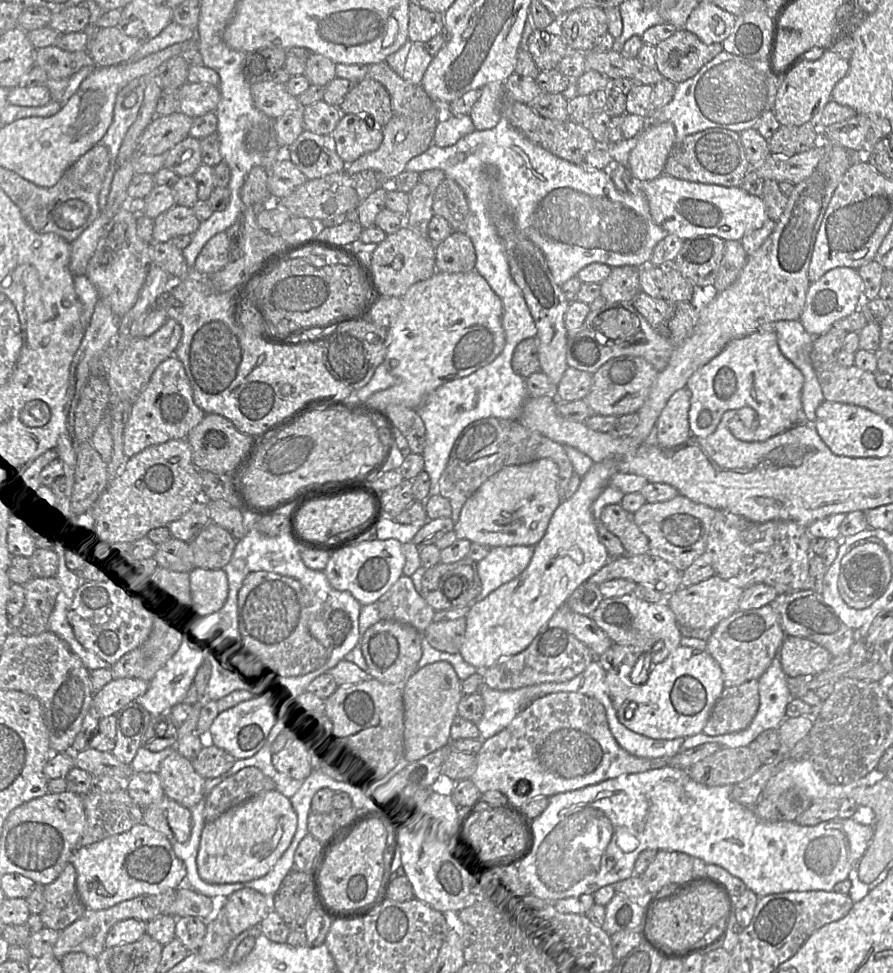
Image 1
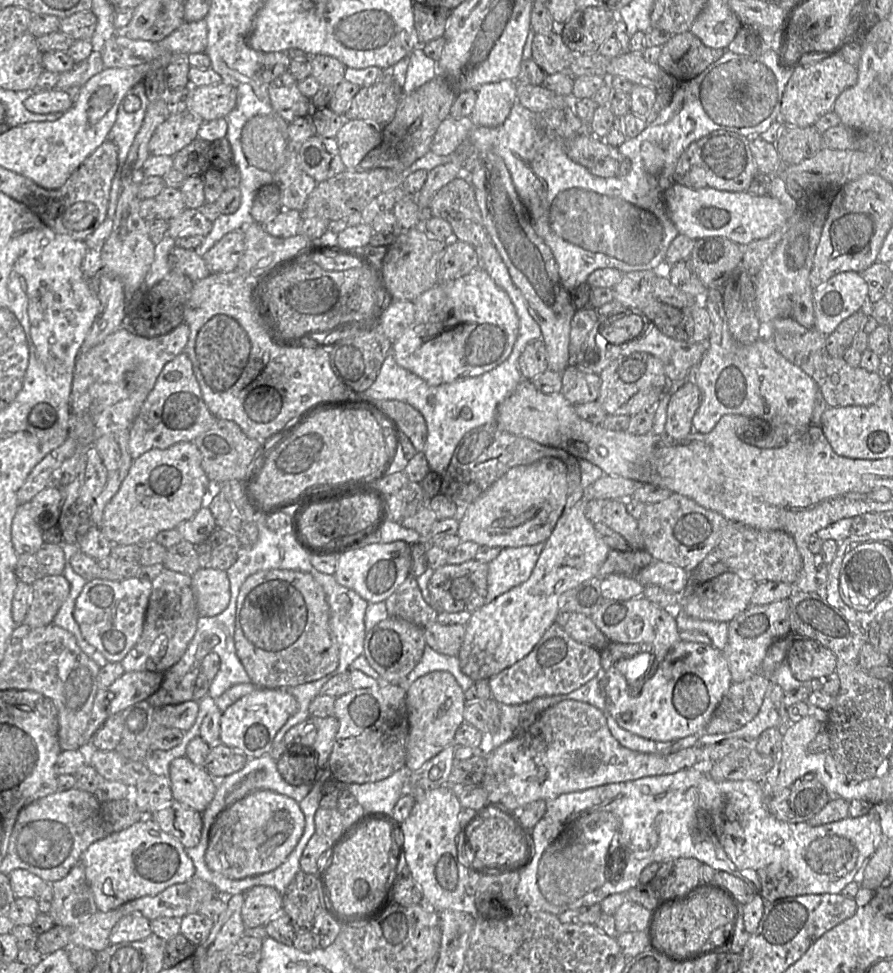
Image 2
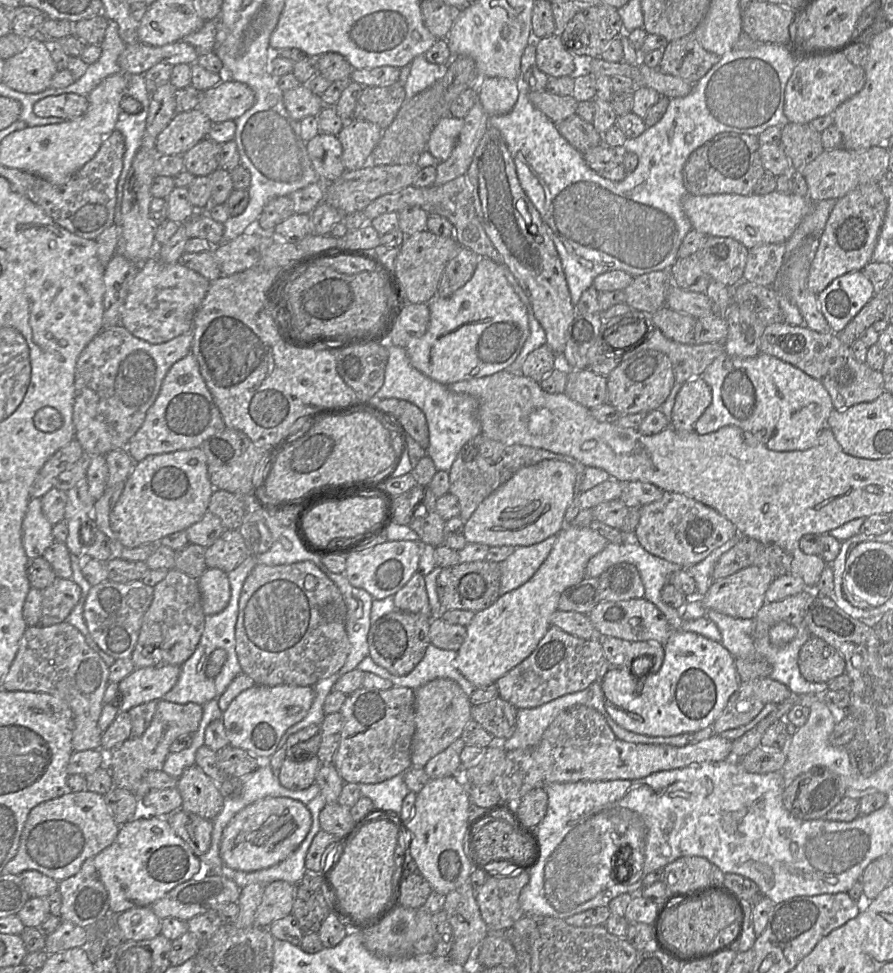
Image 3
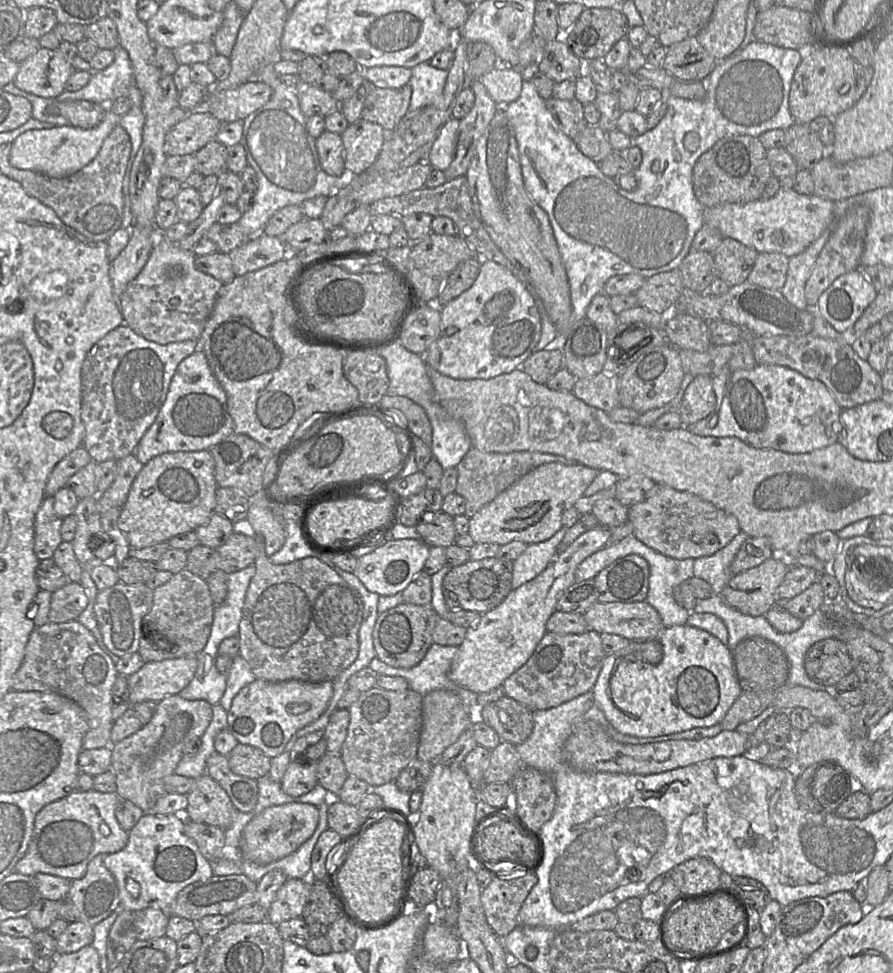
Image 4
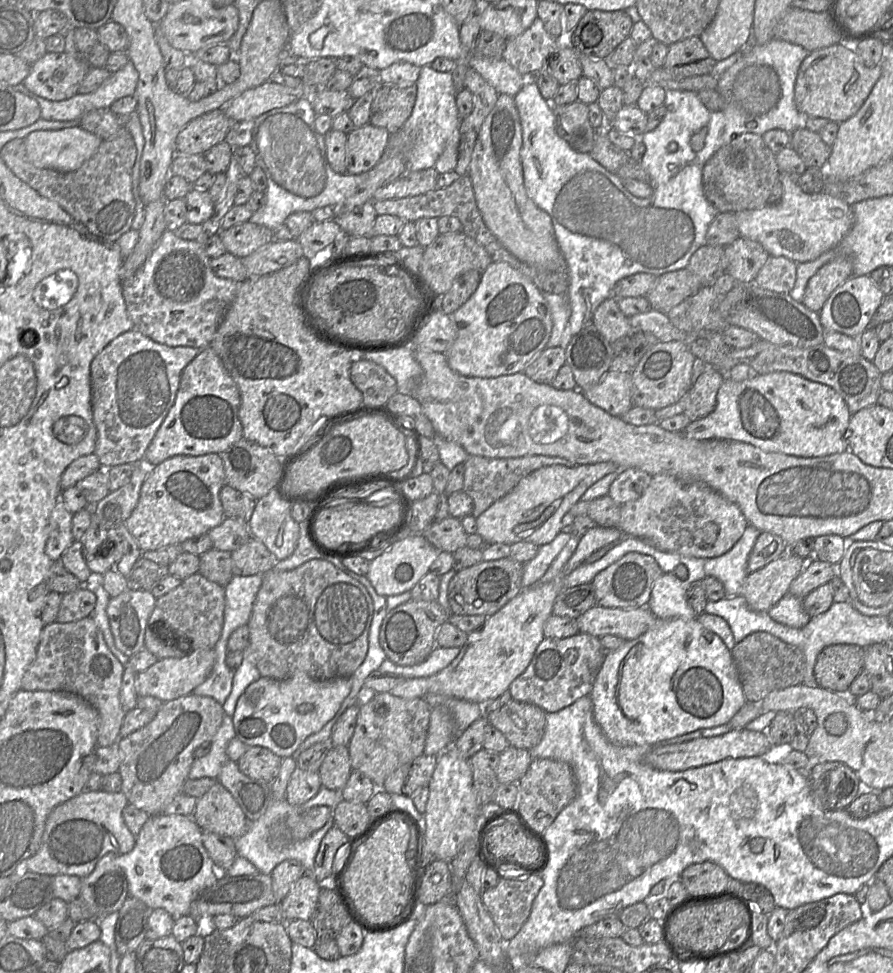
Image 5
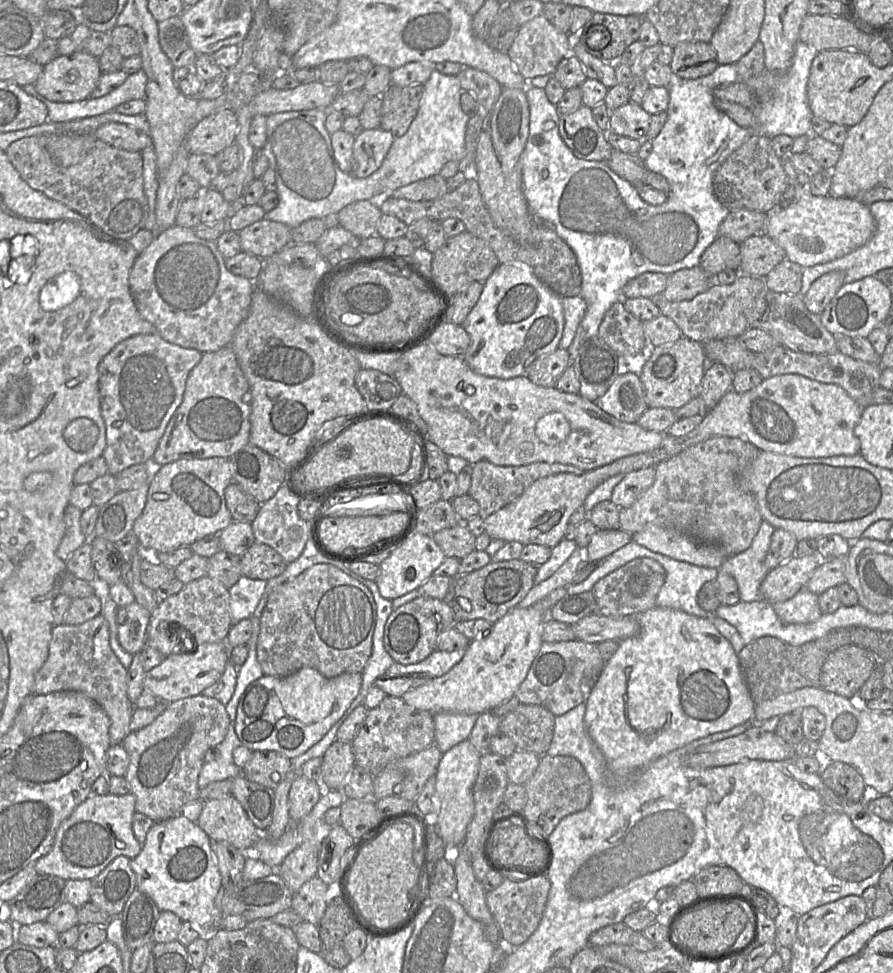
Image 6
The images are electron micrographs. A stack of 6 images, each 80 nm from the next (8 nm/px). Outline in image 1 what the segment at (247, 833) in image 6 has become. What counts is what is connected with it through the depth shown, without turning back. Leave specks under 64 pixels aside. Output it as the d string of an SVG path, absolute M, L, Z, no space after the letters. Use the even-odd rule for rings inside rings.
M176 750L161 762L160 770L157 774L160 777L165 796L184 807L190 809L204 800L206 796L205 779L195 771L191 761Z

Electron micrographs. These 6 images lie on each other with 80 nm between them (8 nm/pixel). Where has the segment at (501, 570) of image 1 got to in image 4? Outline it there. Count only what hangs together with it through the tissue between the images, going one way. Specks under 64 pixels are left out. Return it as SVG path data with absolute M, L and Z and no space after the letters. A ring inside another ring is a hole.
M562 527L550 539L535 544L528 544L526 550L516 558L512 569L512 589L539 575L554 559L562 542L566 529Z

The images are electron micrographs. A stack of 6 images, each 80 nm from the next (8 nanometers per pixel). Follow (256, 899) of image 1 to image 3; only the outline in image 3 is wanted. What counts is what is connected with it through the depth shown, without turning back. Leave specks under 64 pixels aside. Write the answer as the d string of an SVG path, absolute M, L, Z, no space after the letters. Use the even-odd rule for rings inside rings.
M275 881L266 885L261 904L255 918L255 925L269 927L273 922L291 915L296 884Z

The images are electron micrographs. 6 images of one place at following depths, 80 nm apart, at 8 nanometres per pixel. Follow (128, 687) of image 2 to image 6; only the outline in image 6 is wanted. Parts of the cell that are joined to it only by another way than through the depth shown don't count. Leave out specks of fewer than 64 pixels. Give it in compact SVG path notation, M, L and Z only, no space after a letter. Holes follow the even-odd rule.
M193 641L185 649L189 649L189 651L172 653L165 657L158 666L146 671L144 678L145 691L166 703L200 695L205 688L214 684L221 677L226 664L230 661L230 647L226 641L202 644L196 644Z

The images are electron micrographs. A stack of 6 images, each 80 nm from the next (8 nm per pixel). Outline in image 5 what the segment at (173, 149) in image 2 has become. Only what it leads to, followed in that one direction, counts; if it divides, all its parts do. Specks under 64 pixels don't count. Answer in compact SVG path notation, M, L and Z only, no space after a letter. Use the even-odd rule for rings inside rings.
M214 110L191 120L177 135L177 154L203 155L214 145L225 141L233 125L223 110Z

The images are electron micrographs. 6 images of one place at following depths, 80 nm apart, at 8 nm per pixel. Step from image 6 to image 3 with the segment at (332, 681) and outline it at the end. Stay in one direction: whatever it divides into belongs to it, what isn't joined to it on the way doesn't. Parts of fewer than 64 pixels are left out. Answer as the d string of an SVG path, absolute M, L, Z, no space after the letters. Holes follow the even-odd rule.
M257 685L242 691L223 712L222 722L229 745L241 748L257 758L270 758L283 734L307 715L314 699L311 686Z

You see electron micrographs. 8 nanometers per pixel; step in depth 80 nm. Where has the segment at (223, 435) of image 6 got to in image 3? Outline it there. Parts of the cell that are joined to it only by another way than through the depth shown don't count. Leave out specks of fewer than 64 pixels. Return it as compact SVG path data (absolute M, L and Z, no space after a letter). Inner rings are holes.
M190 352L169 369L155 402L148 410L142 426L131 438L126 449L134 462L140 462L150 455L166 454L177 450L189 450L200 447L204 441L220 433L225 428L226 425L222 415L201 375L199 363Z

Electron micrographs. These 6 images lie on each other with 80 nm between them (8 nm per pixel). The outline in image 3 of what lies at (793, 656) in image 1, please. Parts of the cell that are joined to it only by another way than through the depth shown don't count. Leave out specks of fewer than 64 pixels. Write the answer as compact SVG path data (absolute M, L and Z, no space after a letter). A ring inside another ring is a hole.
M810 637L800 648L798 667L806 681L828 684L845 673L845 660L824 640Z

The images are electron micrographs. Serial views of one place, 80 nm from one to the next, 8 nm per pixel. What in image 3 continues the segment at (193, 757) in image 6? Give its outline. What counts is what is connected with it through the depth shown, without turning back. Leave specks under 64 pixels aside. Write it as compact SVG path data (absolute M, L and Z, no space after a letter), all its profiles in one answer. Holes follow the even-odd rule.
M165 700L157 702L153 719L146 731L138 738L129 738L109 752L109 768L114 786L126 789L136 796L136 801L142 799L150 789L142 784L142 777L151 770L162 770L167 756L170 754L171 744L181 735L193 734L199 728L203 715L202 705L197 703L177 704Z

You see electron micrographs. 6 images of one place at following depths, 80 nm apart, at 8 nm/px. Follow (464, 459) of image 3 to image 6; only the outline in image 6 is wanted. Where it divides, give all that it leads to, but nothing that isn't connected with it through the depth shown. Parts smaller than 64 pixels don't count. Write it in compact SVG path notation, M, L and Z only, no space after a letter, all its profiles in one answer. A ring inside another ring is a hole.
M481 460L472 464L471 484L468 494L479 504L478 515L484 520L492 513L517 499L534 481L559 473L581 475L584 471L576 466L558 462L534 462L522 466L498 466L486 460Z

